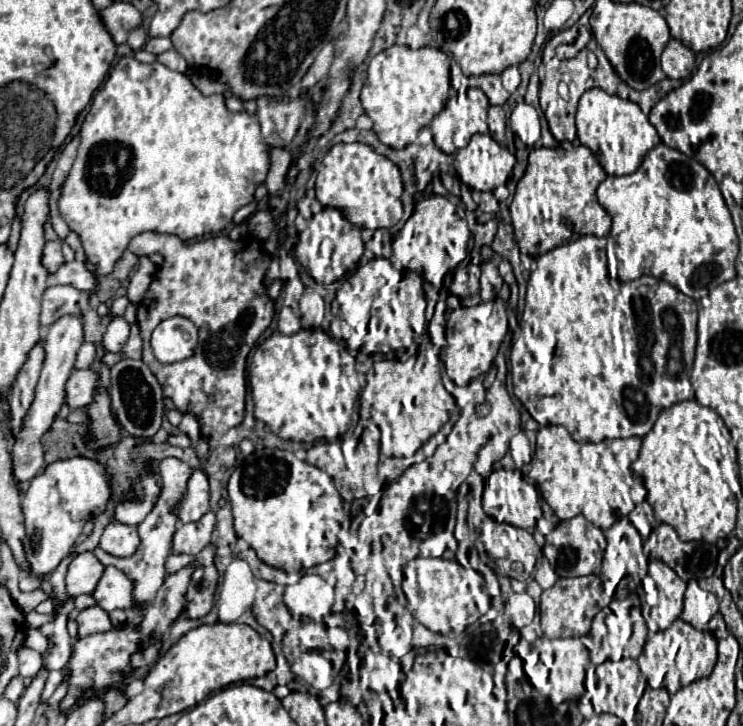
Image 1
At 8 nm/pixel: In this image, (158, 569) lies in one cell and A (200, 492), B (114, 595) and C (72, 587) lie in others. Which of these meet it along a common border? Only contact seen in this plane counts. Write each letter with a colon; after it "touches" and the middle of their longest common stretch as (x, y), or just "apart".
A: touches (185, 495)
B: touches (129, 578)
C: touches (98, 558)

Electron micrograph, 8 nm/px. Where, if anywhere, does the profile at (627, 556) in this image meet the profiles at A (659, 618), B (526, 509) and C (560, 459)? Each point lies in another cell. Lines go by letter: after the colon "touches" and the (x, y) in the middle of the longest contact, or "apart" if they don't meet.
A: touches (647, 572)
B: apart
C: touches (615, 522)

